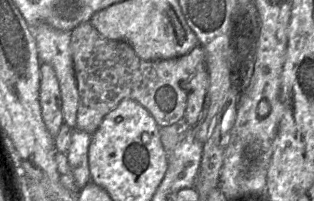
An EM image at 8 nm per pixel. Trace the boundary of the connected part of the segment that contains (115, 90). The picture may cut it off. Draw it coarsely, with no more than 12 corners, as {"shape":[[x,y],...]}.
{"shape":[[90,21],[70,34],[74,129],[93,134],[123,99],[159,128],[184,118],[197,45],[143,61]]}

